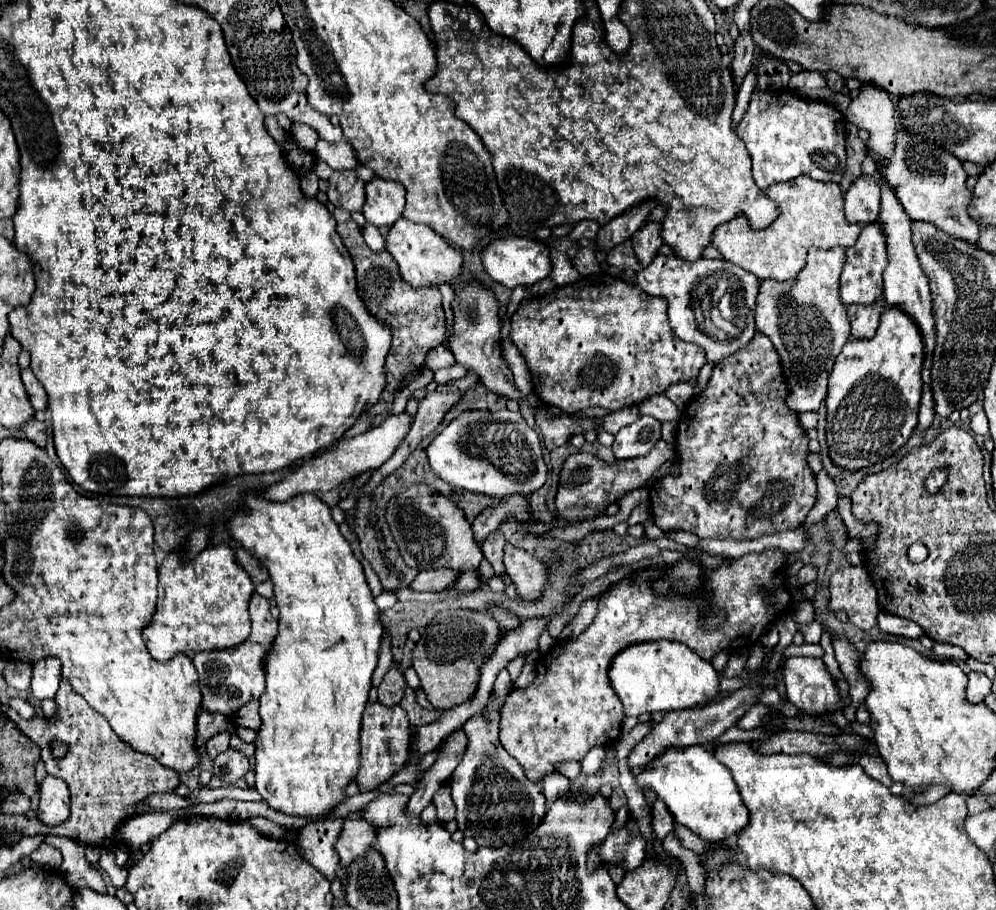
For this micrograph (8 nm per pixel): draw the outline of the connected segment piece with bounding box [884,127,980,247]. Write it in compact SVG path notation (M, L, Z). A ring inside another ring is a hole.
M898 127L894 159L884 167L884 177L894 187L896 197L900 199L904 211L912 221L924 219L928 223L934 223L944 233L978 247L980 227L966 213L972 191L964 187L966 173L962 169L962 163L952 153L920 137L912 137Z

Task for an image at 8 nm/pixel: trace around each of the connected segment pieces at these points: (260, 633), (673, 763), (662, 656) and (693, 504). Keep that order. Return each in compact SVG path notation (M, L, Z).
M254 593L248 611L252 619L252 633L244 643L236 645L236 649L212 649L212 653L192 655L192 663L200 675L198 685L202 693L202 709L220 713L228 719L232 719L250 699L258 699L264 693L266 655L272 651L274 637L278 633L278 621L272 617L270 603L264 597Z
M668 747L658 757L654 757L634 779L642 791L652 789L656 797L666 803L668 811L678 823L686 825L706 841L728 839L748 823L750 813L740 799L732 773L722 763L718 763L706 747Z
M660 639L660 643L636 643L616 653L608 669L608 679L628 717L694 707L714 699L720 683L720 675L714 671L710 661L704 661L684 643L666 639Z
M756 331L754 339L744 347L744 349L738 349L732 357L724 357L724 361L720 361L720 365L714 367L712 371L712 377L706 385L706 389L696 395L692 399L692 403L688 405L686 411L682 411L682 419L678 423L678 435L676 435L676 453L678 453L678 475L666 475L658 481L656 485L656 495L650 495L650 507L652 507L652 517L654 517L654 523L662 529L662 531L688 531L688 533L694 533L702 539L706 537L712 537L712 539L736 539L736 541L746 541L746 539L756 539L756 537L762 537L762 535L768 535L768 533L782 533L782 531L790 531L790 529L796 529L804 523L806 515L810 513L810 509L814 507L816 503L816 497L818 497L818 489L816 489L816 477L812 473L812 469L808 467L808 437L806 437L806 431L804 427L800 425L798 421L798 413L796 411L790 411L788 405L786 405L786 399L788 399L788 385L786 385L786 377L784 377L784 369L780 367L780 355L776 353L772 341L768 337L764 337L764 333Z

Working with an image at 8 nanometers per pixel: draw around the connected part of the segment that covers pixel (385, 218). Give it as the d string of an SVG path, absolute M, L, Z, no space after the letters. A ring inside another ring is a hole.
M372 179L366 183L366 203L364 203L364 217L368 223L376 227L392 227L404 209L404 187L396 181L386 179Z

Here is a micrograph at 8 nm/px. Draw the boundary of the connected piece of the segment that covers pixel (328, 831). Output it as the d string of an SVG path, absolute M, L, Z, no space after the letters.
M324 819L300 829L298 847L302 857L322 871L328 881L336 879L336 869L340 867L340 857L336 857L336 837L340 835L342 825L344 819Z

